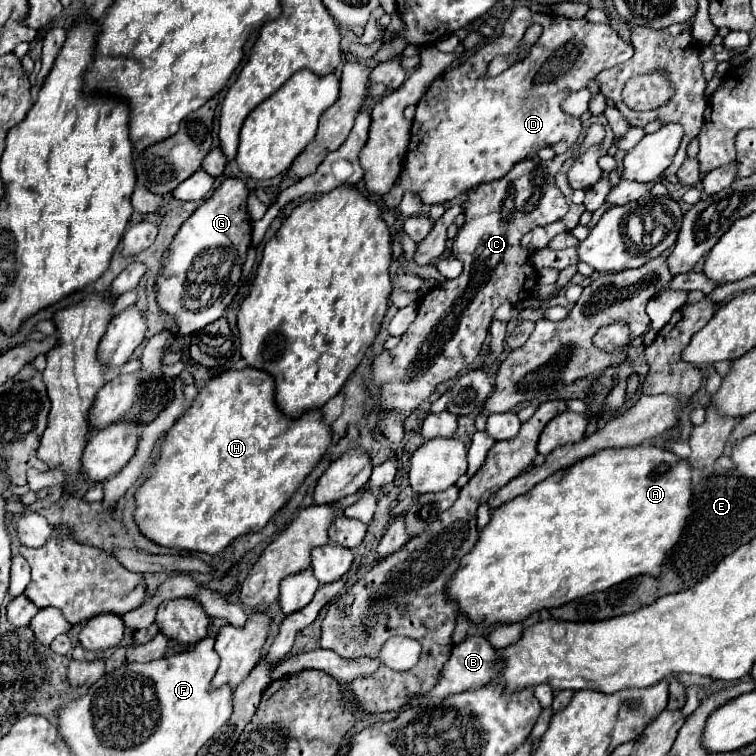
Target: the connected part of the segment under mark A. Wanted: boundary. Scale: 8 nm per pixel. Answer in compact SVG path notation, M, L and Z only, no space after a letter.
M634 446L634 448L618 448L618 450L602 450L600 454L594 454L592 458L576 462L576 466L570 466L568 470L562 470L560 474L552 474L552 478L546 478L544 482L536 484L528 494L522 494L520 498L514 498L512 502L506 502L504 506L496 508L492 512L492 518L484 530L480 530L478 542L462 558L460 568L448 582L448 596L458 602L460 612L464 612L472 622L486 622L486 624L502 624L502 622L520 622L526 616L530 616L536 610L544 608L556 608L566 602L572 602L576 598L582 598L592 592L608 590L614 584L620 584L634 576L656 576L660 574L660 568L664 564L666 554L676 546L676 542L682 536L682 528L686 526L688 518L692 516L692 480L690 480L690 464L688 460L682 460L670 450L662 450L658 446Z

